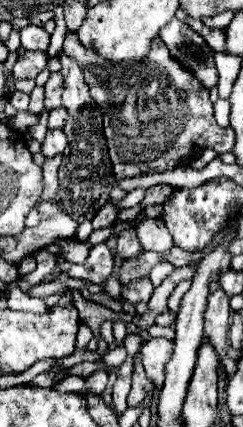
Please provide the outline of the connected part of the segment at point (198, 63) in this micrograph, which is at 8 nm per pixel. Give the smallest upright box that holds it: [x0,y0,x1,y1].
[160,17,218,89]

